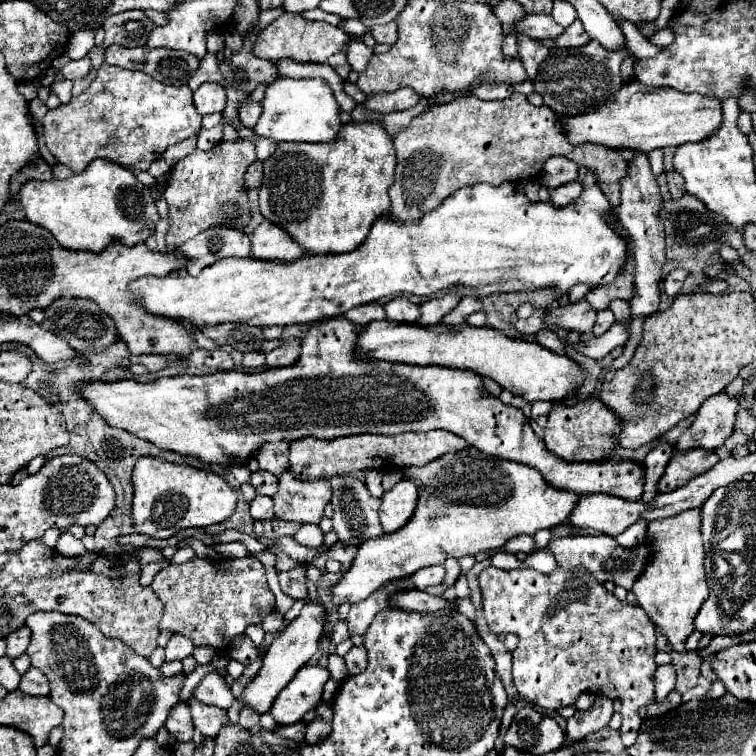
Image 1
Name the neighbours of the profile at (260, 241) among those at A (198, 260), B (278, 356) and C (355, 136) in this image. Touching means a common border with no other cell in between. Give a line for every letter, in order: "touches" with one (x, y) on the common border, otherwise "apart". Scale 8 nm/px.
A: touches (250, 244)
B: apart
C: touches (288, 233)

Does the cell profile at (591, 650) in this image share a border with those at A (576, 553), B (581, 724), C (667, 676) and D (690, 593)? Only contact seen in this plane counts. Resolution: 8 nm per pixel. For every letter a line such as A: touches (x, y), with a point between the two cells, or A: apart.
A: touches (586, 571)
B: touches (605, 695)
C: touches (653, 682)
D: touches (647, 615)

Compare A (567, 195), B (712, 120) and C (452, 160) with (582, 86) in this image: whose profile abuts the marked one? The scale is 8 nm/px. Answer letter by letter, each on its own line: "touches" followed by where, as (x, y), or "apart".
A: apart
B: touches (594, 109)
C: touches (551, 109)

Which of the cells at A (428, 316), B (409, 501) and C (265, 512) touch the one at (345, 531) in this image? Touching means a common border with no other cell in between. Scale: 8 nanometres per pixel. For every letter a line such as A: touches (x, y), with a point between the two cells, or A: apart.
A: apart
B: touches (379, 517)
C: apart

